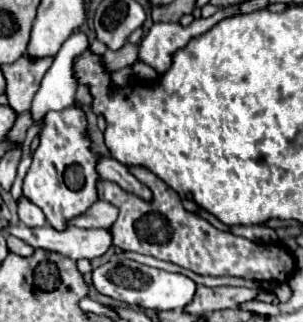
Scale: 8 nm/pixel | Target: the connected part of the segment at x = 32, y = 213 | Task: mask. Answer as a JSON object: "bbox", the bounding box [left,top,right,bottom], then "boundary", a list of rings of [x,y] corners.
{"bbox":[17,195,45,227],"boundary":[[[23,195],[17,199],[17,215],[19,215],[19,221],[25,223],[27,227],[43,227],[45,225],[43,211]]]}

